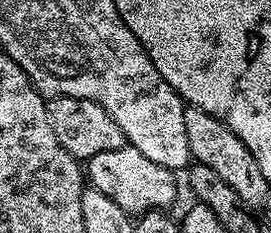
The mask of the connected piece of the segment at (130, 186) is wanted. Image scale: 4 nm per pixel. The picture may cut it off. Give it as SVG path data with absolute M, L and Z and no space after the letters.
M129 144L115 148L113 152L99 152L92 156L85 163L84 174L93 189L104 192L108 200L120 204L120 208L131 216L141 216L149 210L165 211L178 194L178 186L174 183L175 171L148 160L140 148Z

